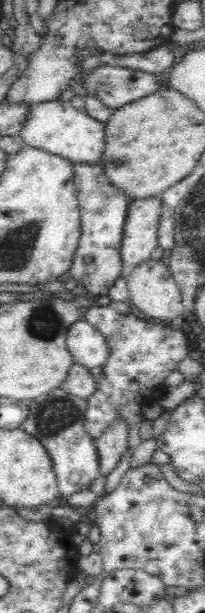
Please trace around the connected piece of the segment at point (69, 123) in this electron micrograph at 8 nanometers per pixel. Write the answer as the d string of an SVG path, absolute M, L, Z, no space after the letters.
M49 100L30 106L19 139L25 146L39 148L75 164L101 166L105 150L105 124L88 116L85 110L76 110L71 102Z

